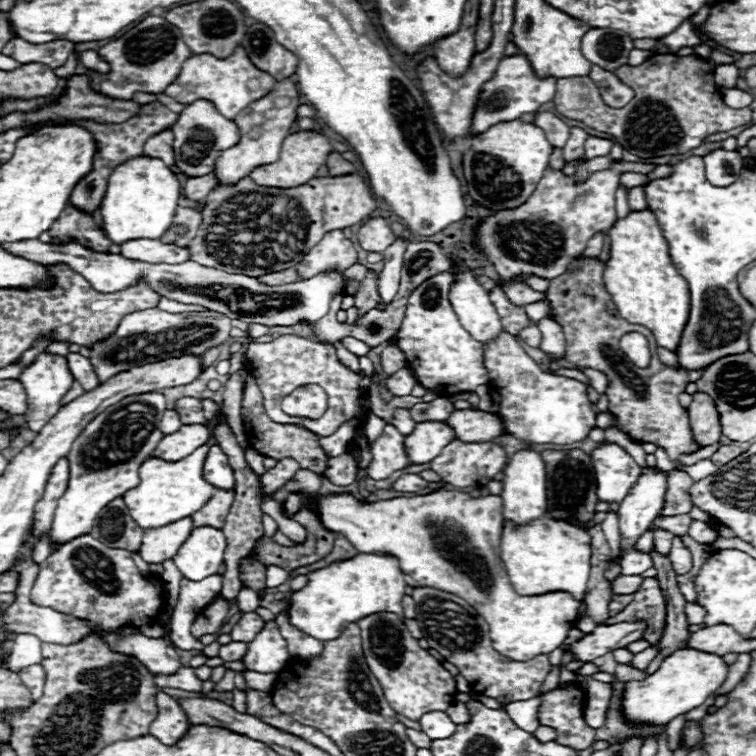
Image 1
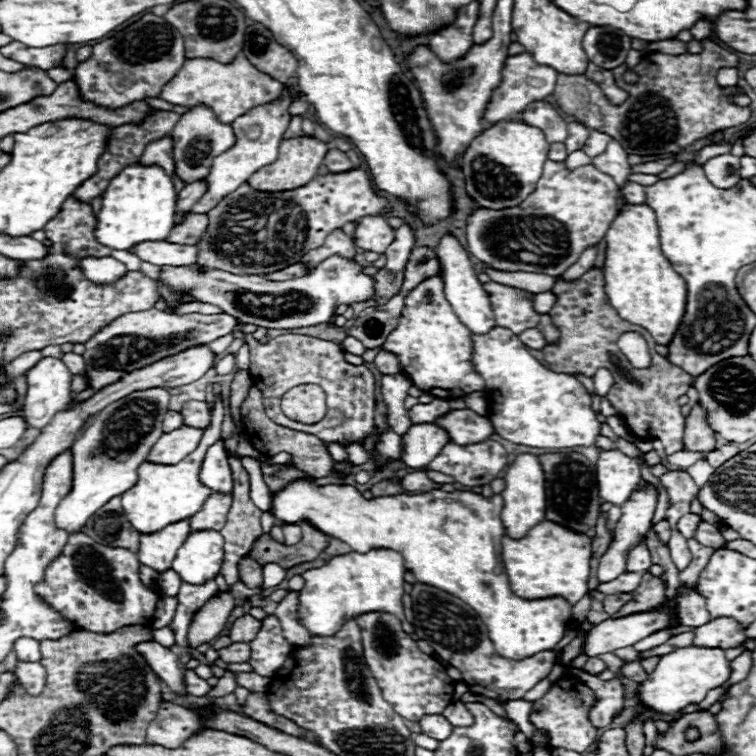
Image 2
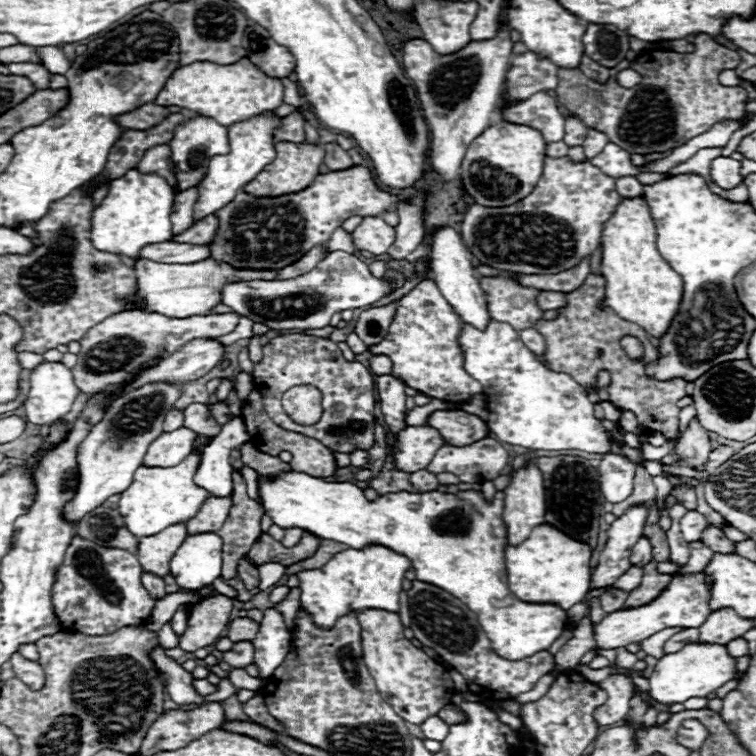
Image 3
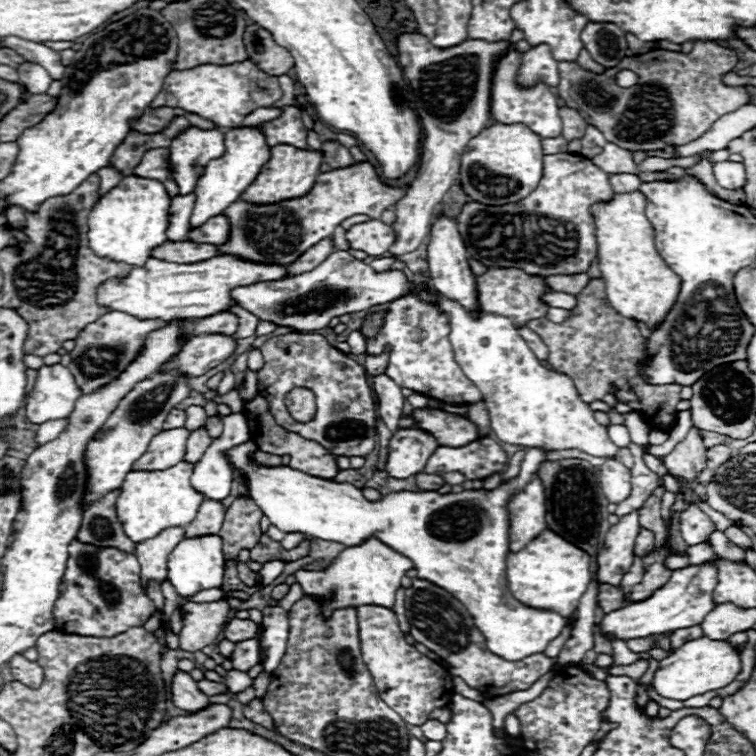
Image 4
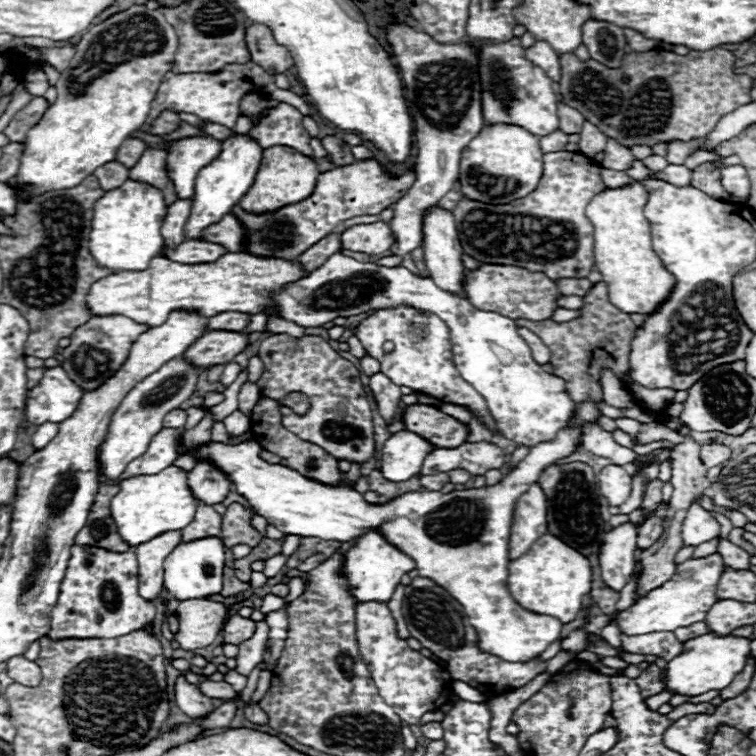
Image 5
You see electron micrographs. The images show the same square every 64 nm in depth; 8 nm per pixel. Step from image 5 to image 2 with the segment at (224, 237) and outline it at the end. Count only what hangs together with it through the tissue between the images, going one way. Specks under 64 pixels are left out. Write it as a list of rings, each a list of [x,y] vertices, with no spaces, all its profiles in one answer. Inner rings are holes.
[[[192,212],[180,226],[172,228],[166,240],[174,244],[196,244],[206,230],[208,230],[208,216],[198,216]]]

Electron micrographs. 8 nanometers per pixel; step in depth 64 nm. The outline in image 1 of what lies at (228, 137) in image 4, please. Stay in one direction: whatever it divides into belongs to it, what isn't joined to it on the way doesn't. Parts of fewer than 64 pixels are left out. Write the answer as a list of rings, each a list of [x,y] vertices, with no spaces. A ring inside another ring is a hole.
[[[292,80],[276,82],[274,90],[264,96],[262,100],[256,100],[248,108],[244,108],[236,118],[236,126],[240,130],[240,142],[234,148],[228,148],[218,156],[218,164],[214,164],[214,176],[218,178],[218,184],[232,186],[244,176],[248,176],[254,168],[272,164],[280,156],[280,148],[284,138],[288,136],[290,124],[296,120],[296,106],[300,104],[300,96],[296,92],[296,86]]]

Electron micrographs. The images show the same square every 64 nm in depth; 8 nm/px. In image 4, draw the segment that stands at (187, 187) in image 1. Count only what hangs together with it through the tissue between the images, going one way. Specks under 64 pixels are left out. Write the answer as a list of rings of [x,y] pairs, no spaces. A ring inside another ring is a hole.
[[[194,194],[192,196],[176,196],[170,206],[170,216],[168,216],[168,238],[170,242],[180,242],[186,240],[186,232],[190,228],[190,214],[194,208]]]

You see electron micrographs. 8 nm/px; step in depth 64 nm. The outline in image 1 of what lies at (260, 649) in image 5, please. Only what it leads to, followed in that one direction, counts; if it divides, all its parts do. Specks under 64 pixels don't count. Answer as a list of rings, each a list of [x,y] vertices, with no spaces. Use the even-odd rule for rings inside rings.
[[[230,642],[226,646],[220,646],[220,658],[224,662],[234,662],[234,660],[242,660],[248,652],[248,644],[246,642]]]

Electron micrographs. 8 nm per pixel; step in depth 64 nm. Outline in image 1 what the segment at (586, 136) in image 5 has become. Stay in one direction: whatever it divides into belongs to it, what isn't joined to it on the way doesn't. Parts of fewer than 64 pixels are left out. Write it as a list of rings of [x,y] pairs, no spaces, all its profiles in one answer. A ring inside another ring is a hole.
[[[590,136],[586,140],[584,152],[588,158],[596,158],[596,156],[606,156],[612,148],[612,142],[608,138],[598,138],[598,136]]]

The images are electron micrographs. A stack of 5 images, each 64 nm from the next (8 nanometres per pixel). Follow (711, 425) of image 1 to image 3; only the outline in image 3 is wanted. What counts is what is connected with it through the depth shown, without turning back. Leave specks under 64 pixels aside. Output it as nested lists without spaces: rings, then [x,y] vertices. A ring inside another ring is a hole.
[[[694,418],[690,422],[690,426],[686,428],[684,436],[680,438],[680,442],[676,444],[672,454],[676,454],[680,458],[676,462],[676,466],[700,468],[708,462],[708,452],[710,450],[712,450],[712,446],[710,446],[710,440],[708,440],[708,432],[702,430],[698,420]]]

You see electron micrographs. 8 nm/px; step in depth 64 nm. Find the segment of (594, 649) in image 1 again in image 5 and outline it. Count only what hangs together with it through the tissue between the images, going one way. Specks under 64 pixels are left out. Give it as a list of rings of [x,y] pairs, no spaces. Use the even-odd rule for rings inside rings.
[[[710,554],[706,558],[690,558],[676,566],[676,574],[662,584],[660,588],[650,590],[646,596],[642,596],[634,606],[630,606],[624,612],[618,612],[620,630],[624,634],[648,634],[648,632],[674,632],[676,628],[690,626],[694,622],[702,622],[712,608],[716,598],[716,588],[720,582],[720,576],[724,572],[724,560],[722,556]]]

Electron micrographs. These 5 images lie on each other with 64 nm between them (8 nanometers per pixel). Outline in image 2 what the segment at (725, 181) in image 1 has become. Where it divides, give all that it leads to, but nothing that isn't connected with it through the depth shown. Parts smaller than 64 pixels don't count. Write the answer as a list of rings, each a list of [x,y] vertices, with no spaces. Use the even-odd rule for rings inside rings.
[[[722,154],[716,158],[710,158],[704,166],[706,178],[716,186],[716,188],[732,188],[740,182],[740,158],[732,154]]]

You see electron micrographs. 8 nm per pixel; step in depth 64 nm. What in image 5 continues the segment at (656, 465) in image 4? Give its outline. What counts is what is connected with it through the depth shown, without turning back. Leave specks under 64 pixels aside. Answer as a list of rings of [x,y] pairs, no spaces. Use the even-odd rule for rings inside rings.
[[[586,424],[584,436],[582,436],[582,448],[590,450],[596,456],[610,458],[618,466],[624,466],[638,457],[630,448],[622,448],[620,444],[616,444],[612,434],[604,432],[598,424]]]

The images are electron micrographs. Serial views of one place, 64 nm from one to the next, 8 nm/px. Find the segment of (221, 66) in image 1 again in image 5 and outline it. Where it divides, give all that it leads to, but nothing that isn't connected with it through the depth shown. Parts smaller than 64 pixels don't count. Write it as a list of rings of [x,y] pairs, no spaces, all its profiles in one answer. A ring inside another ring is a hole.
[[[232,64],[226,66],[222,72],[218,74],[198,74],[198,72],[190,72],[190,74],[174,74],[168,72],[166,80],[162,80],[156,98],[154,98],[154,106],[150,108],[146,122],[142,124],[140,132],[148,132],[152,122],[164,112],[164,110],[172,110],[172,112],[186,112],[186,114],[196,114],[202,120],[212,120],[218,122],[222,126],[234,128],[238,116],[240,116],[240,98],[248,92],[254,90],[264,90],[266,98],[278,100],[278,102],[288,102],[294,108],[298,108],[304,116],[310,116],[310,106],[304,98],[300,98],[298,94],[290,92],[290,90],[280,90],[274,86],[274,76],[270,76],[268,72],[262,72],[262,68],[258,68],[256,64]]]

